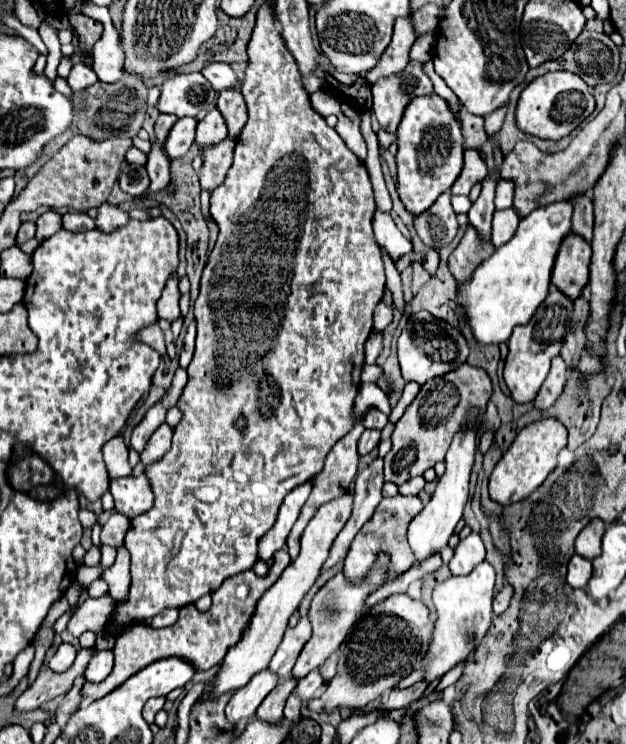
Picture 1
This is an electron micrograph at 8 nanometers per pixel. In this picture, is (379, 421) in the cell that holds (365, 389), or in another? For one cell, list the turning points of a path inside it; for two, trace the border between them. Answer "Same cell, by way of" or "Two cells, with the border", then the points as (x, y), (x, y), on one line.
Two cells, with the border (362, 416), (365, 415), (365, 413), (371, 407), (379, 408), (382, 412), (384, 412), (384, 414), (388, 416)

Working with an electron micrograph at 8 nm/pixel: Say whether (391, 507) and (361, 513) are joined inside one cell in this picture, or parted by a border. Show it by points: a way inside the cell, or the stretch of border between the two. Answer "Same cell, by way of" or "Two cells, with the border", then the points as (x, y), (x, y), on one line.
Two cells, with the border (344, 559), (360, 528), (363, 528), (364, 524), (372, 519), (378, 504), (383, 501), (383, 498)

